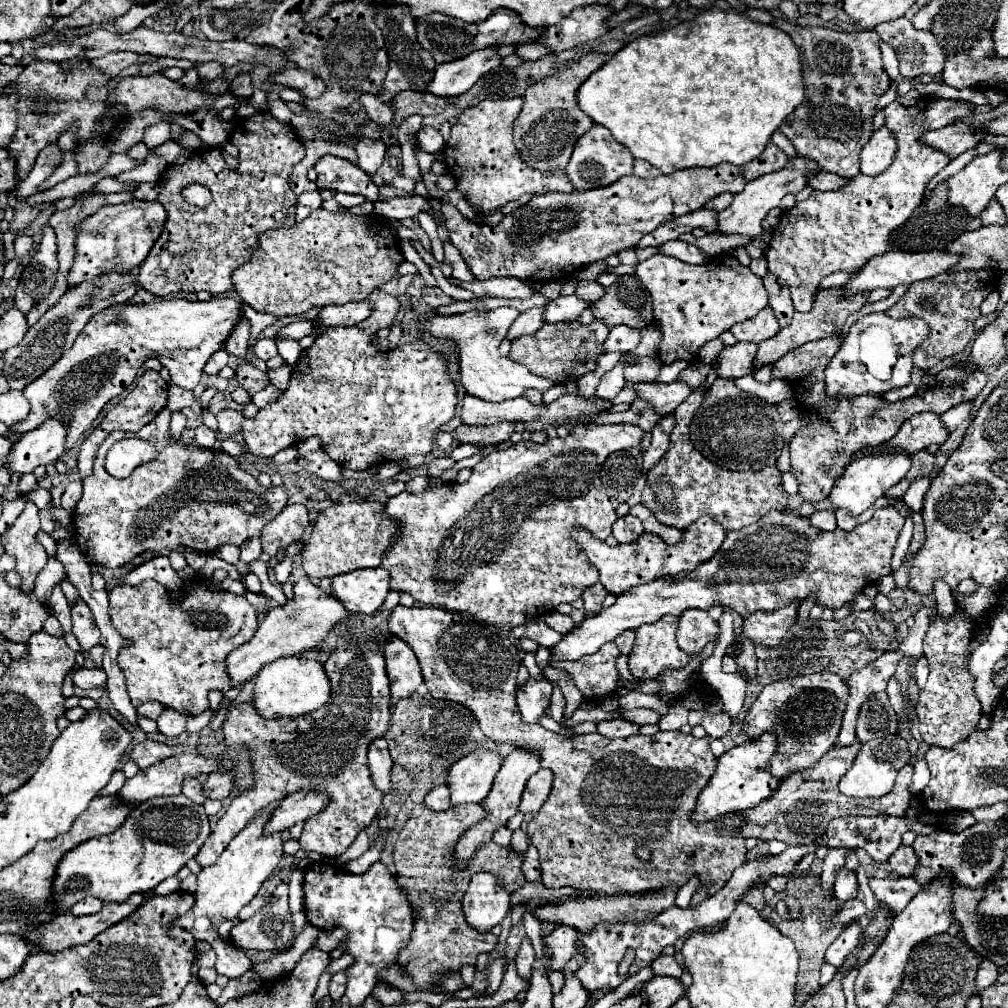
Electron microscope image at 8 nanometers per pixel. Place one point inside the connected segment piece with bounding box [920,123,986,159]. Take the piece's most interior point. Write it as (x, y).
(955, 139)

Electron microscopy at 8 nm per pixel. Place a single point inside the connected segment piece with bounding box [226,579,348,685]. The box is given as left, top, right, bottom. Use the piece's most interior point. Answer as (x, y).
(303, 623)

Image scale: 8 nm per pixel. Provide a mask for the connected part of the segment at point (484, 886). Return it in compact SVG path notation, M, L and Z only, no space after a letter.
M476 873L462 899L464 915L470 927L476 931L490 931L502 923L510 911L510 893L502 889L502 881L494 873Z

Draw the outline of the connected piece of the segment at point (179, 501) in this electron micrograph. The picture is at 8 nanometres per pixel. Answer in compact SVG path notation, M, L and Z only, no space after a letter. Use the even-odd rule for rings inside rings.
M162 409L152 423L148 423L142 431L130 433L130 431L114 431L106 437L106 441L100 445L94 471L90 477L82 481L84 493L82 499L76 505L76 511L72 515L74 525L78 527L78 533L74 539L78 539L78 545L86 559L90 563L106 565L106 567L120 567L132 557L140 555L142 551L160 551L160 549L178 549L178 545L196 549L196 551L216 551L224 543L242 545L250 537L258 537L262 527L270 523L286 505L286 487L262 487L250 473L246 473L240 463L226 455L220 449L192 449L184 447L178 441L170 441L168 425L170 425L170 409ZM126 437L138 437L144 441L150 441L158 455L150 463L142 463L134 469L134 473L126 479L116 479L104 469L106 453L108 449L126 439Z

